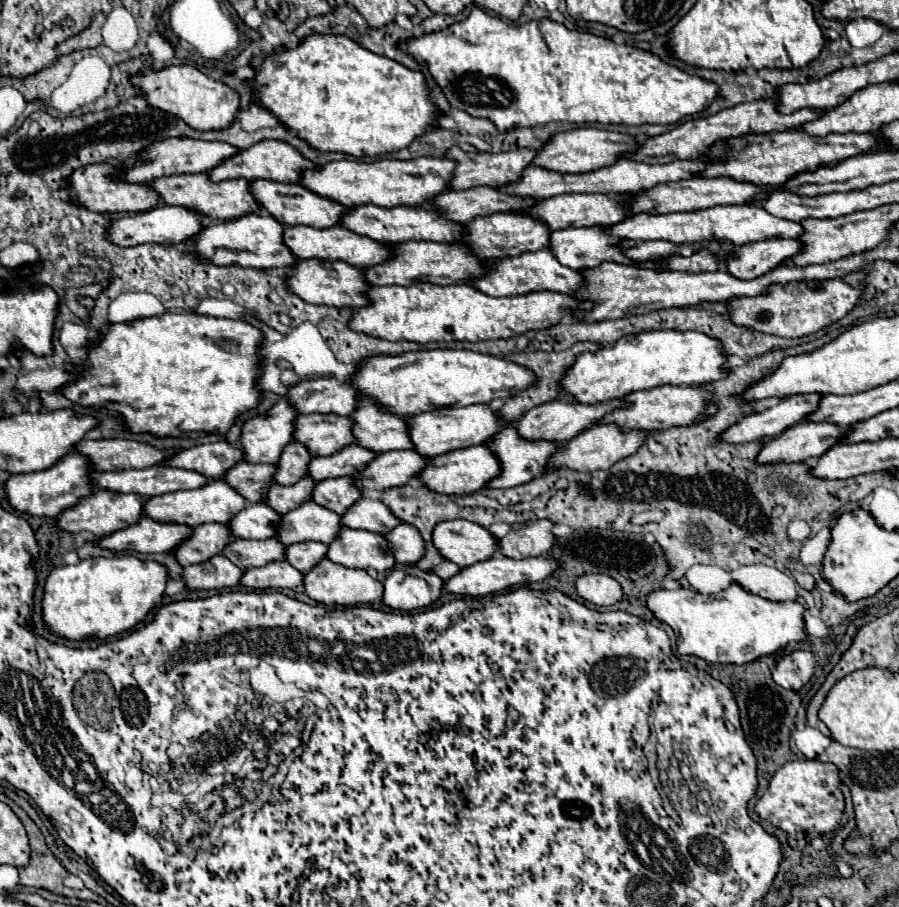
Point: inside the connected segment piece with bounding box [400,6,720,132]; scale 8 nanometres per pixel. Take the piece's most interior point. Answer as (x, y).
(541, 72)

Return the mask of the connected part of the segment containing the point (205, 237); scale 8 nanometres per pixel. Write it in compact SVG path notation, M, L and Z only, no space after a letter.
M264 212L248 214L230 222L210 224L194 238L194 246L196 246L196 254L202 260L210 260L218 266L240 264L240 266L252 266L264 270L264 268L286 268L298 262L298 258L284 244L284 224Z

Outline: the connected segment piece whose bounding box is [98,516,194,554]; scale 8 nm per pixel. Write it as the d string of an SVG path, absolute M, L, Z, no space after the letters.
M144 516L138 524L100 538L98 544L112 552L120 552L120 550L134 550L134 552L142 552L142 554L144 554L144 550L172 552L192 536L192 530L194 530L192 526L156 522L148 516Z

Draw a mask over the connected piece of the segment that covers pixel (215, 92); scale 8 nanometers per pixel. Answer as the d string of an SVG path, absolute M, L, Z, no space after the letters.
M170 66L164 70L146 70L134 76L132 82L144 92L144 98L164 112L182 118L188 126L196 130L224 130L234 124L236 112L240 110L240 94L220 80L208 78L194 66Z

